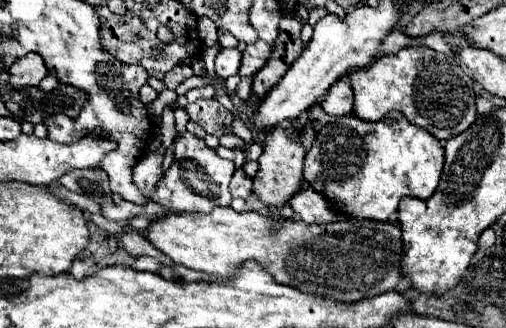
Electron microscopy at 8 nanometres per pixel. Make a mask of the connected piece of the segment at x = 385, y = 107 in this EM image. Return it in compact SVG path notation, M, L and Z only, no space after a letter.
M408 46L398 54L382 56L368 68L350 74L354 90L354 114L362 120L380 120L392 110L404 112L408 120L438 140L464 132L476 120L474 80L446 54L426 46Z

